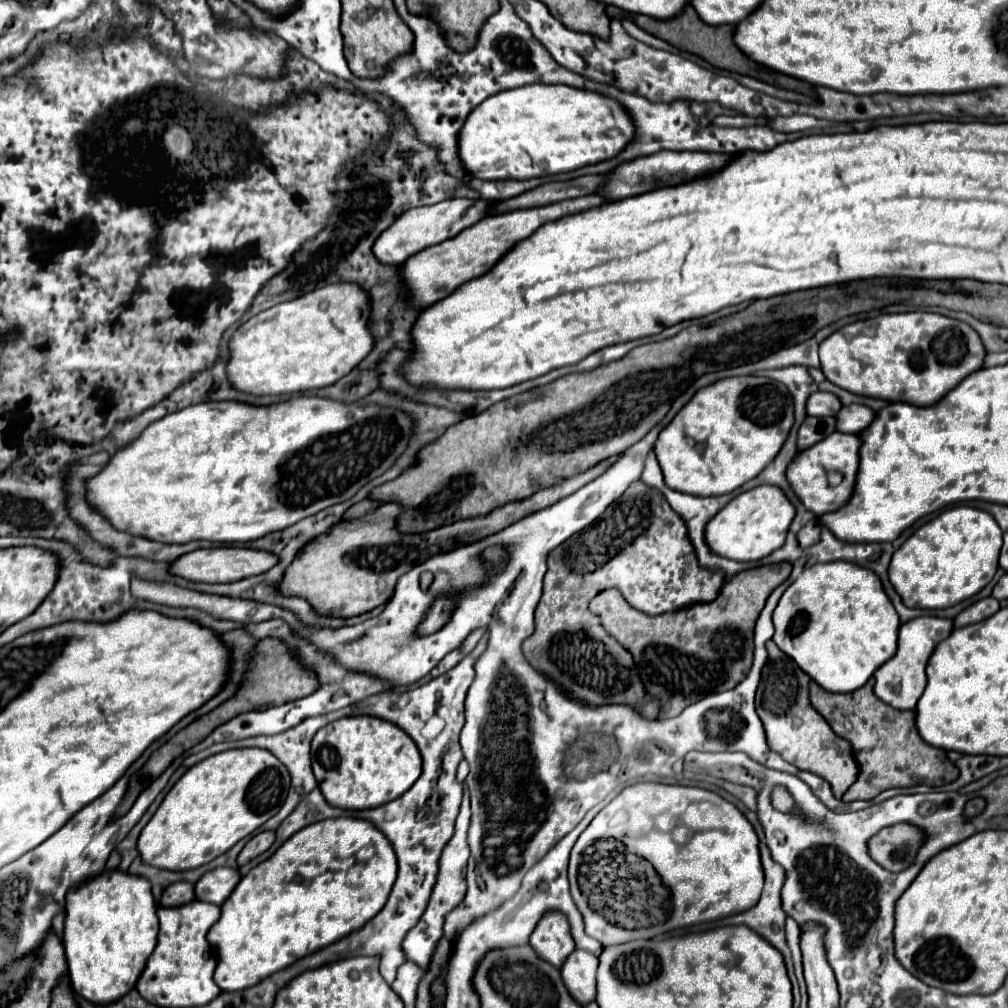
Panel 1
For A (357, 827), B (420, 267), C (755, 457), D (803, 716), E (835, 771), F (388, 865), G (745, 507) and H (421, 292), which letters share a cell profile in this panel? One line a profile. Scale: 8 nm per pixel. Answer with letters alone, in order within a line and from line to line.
A F
B H
C
D E
G

